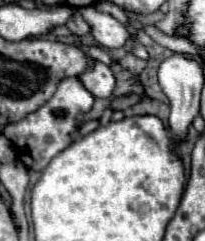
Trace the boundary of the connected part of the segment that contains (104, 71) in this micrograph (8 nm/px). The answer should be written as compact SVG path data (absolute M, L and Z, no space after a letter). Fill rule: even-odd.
M95 62L91 70L85 70L83 74L79 74L79 80L95 98L109 98L115 88L115 76L111 68L103 62Z

